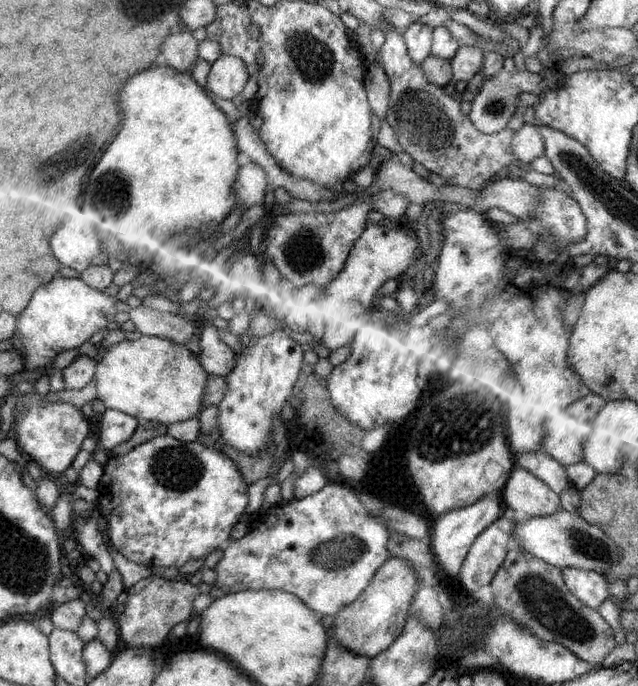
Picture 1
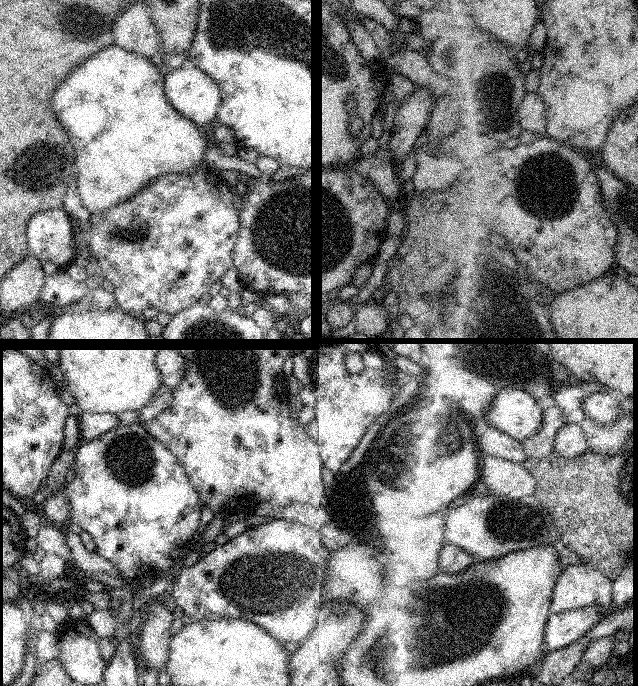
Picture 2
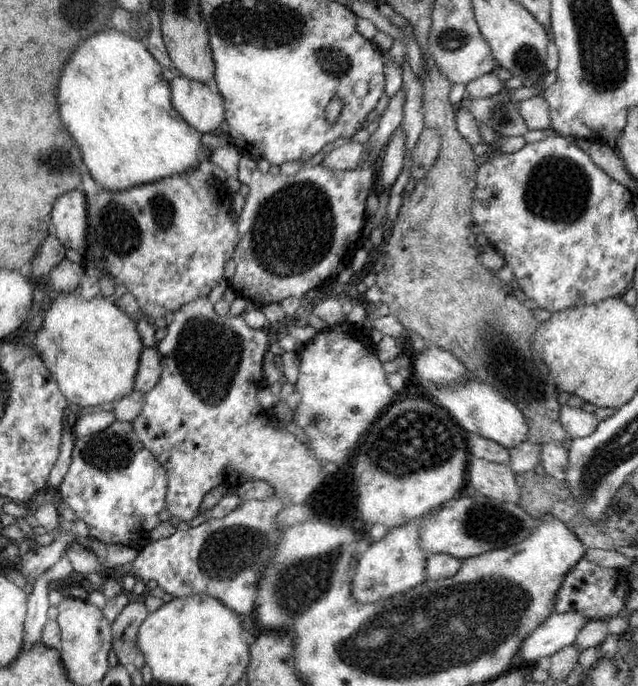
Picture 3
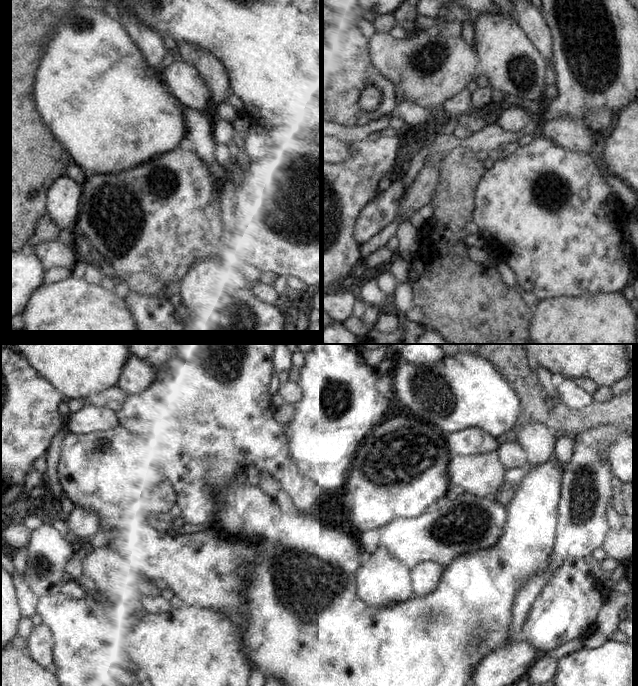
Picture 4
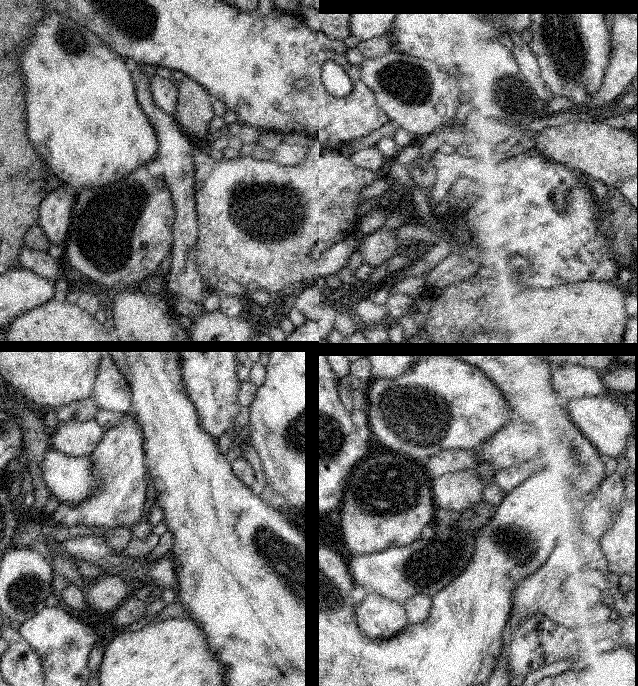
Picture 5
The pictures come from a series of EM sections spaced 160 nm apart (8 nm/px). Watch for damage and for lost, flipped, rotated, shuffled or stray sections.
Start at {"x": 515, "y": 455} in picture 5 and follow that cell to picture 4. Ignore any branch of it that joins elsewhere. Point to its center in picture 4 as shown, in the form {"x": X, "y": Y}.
{"x": 539, "y": 440}

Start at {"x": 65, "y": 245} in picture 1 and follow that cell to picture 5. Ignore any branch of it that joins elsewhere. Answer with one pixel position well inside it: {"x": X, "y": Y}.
{"x": 56, "y": 216}

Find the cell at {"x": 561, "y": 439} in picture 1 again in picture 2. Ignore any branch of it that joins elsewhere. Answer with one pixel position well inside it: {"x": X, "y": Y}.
{"x": 516, "y": 413}

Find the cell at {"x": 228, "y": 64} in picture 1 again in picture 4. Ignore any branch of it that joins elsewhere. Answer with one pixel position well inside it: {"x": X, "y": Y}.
{"x": 186, "y": 82}

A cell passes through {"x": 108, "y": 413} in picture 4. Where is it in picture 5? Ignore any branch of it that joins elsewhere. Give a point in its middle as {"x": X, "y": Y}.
{"x": 77, "y": 438}

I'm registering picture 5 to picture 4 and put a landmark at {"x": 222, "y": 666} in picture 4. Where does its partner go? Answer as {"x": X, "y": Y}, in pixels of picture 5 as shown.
{"x": 209, "y": 668}

